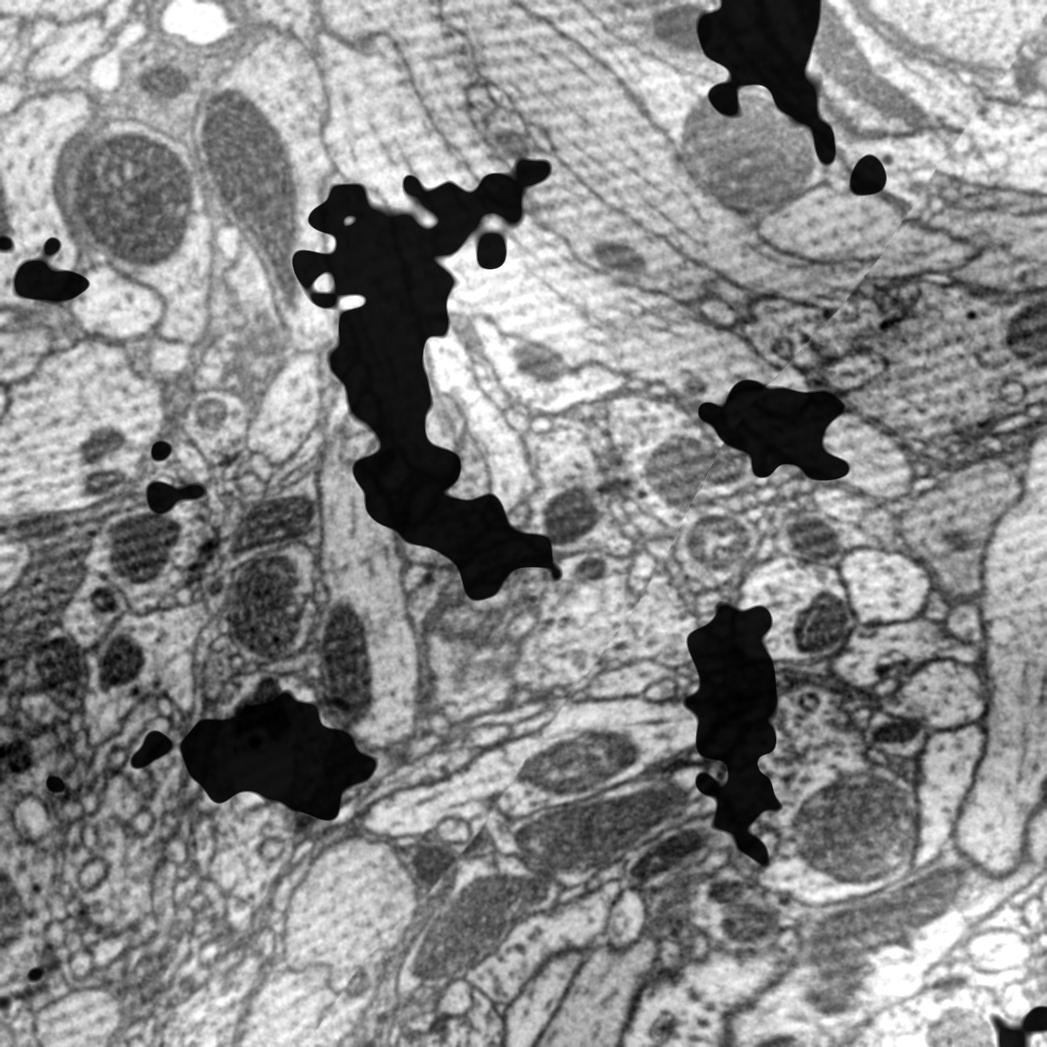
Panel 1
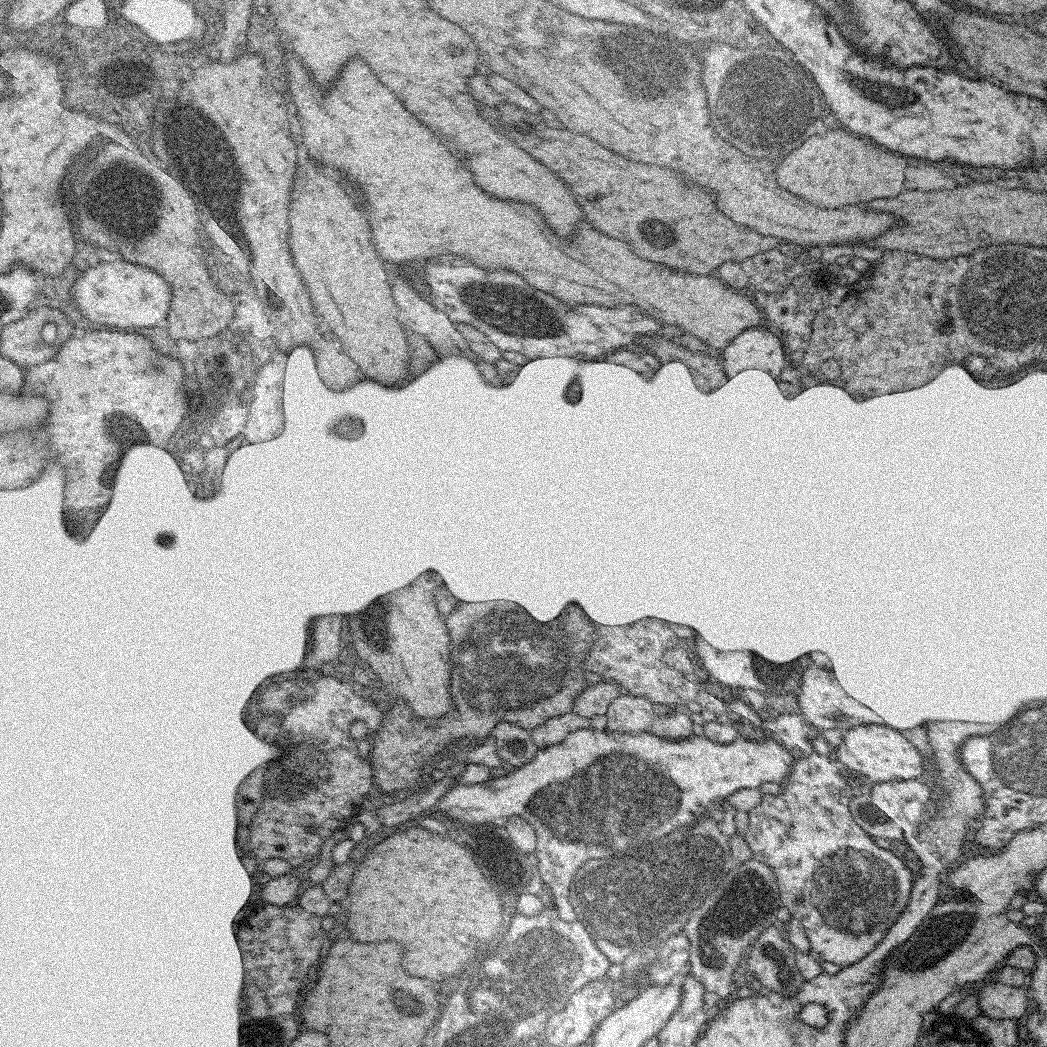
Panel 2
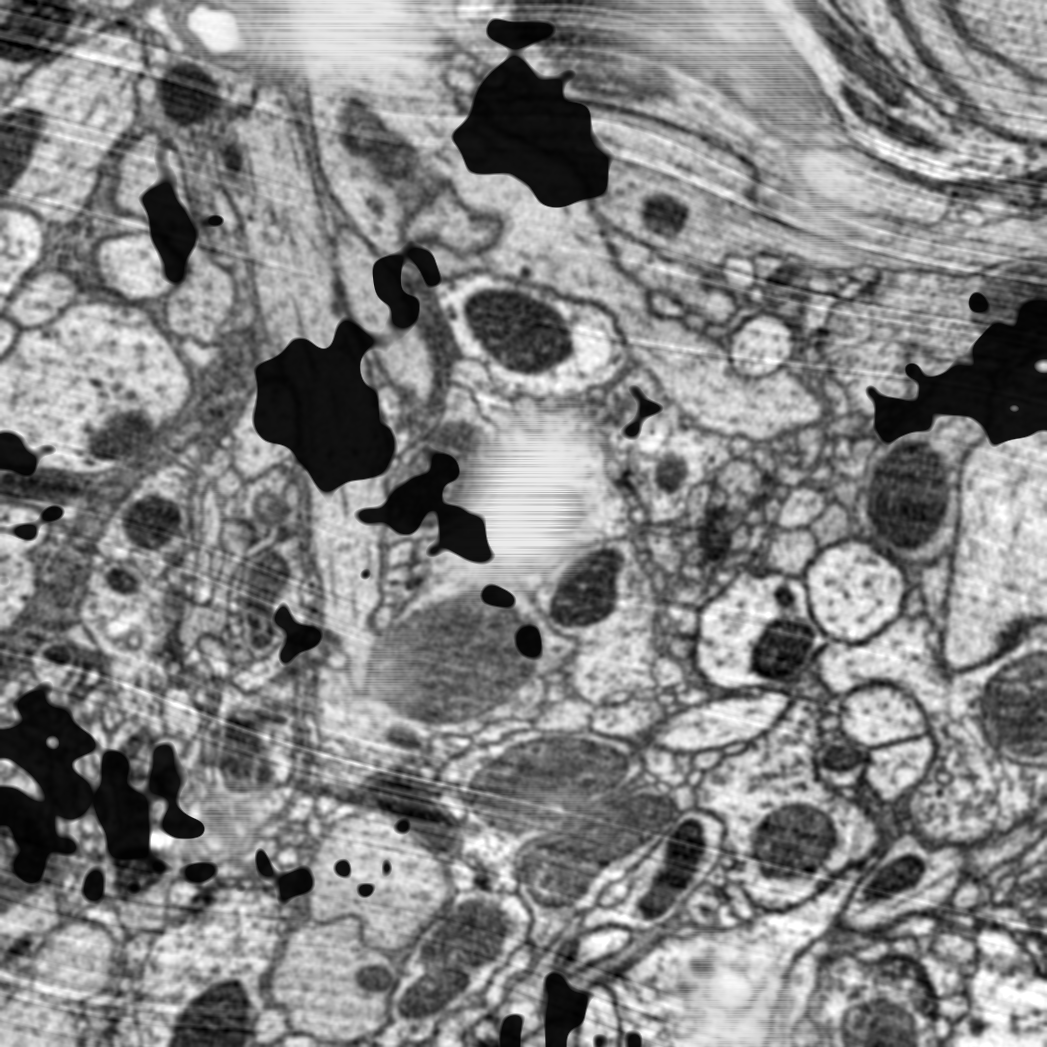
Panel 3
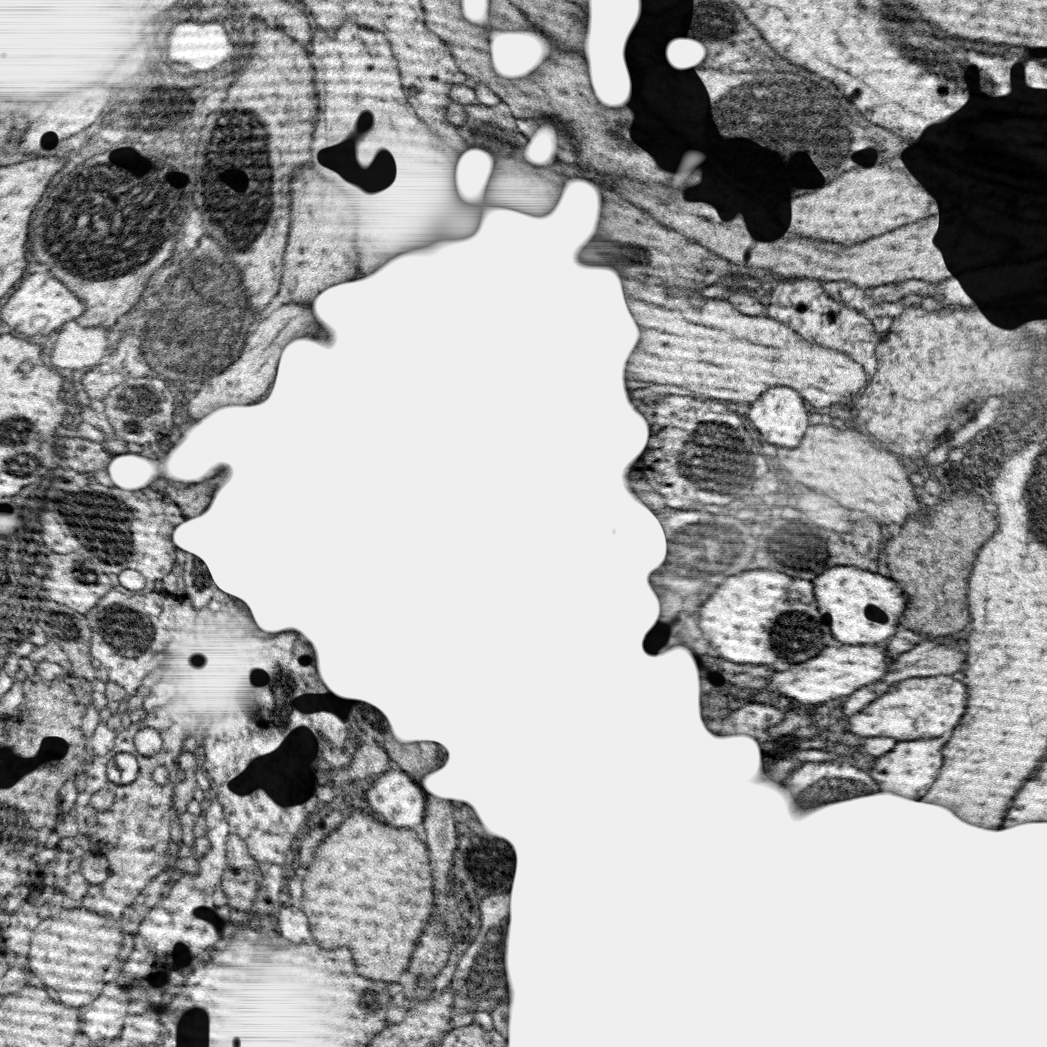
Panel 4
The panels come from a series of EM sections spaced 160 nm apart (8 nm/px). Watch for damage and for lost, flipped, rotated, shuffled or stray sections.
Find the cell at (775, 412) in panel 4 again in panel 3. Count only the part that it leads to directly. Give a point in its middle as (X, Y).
(764, 344)

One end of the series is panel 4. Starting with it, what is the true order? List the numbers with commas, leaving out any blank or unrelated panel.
4, 1, 2, 3

